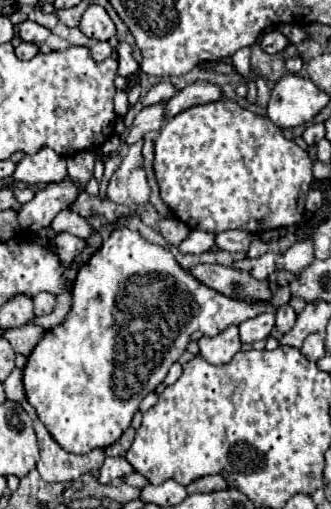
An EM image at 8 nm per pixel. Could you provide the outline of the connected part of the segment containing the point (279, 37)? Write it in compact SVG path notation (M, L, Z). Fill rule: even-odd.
M271 30L263 36L261 40L261 48L267 52L267 54L277 54L281 52L285 46L289 44L289 40L279 32L279 30Z

